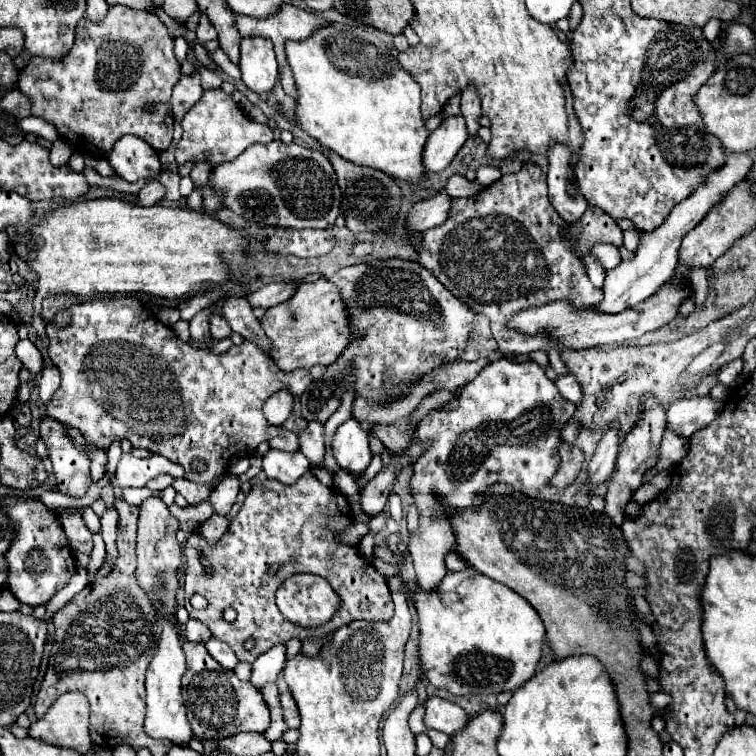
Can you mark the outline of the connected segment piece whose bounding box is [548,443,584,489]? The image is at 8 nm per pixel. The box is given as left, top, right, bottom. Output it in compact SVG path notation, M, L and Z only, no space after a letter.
M560 443L558 445L558 457L560 457L560 465L558 465L558 471L556 475L550 479L548 485L556 487L556 489L564 489L566 485L570 485L576 475L580 473L582 469L582 461L584 461L584 453L574 447L574 445L566 445L566 443Z

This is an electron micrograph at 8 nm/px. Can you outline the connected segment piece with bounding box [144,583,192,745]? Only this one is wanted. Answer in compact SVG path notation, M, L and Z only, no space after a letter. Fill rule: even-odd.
M160 583L154 587L152 595L154 599L150 599L150 605L156 613L156 621L160 627L160 639L158 639L158 647L156 653L150 661L150 667L146 671L146 703L148 703L148 711L146 711L146 721L144 721L144 731L154 737L154 739L170 739L176 745L188 745L188 741L192 739L192 729L190 723L186 719L186 707L182 703L180 697L180 677L186 671L186 661L184 661L184 651L182 651L182 637L178 633L178 625L164 613L164 605L160 603L164 597L166 585Z

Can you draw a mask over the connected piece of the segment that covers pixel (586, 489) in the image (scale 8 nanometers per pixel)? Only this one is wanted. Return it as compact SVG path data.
M608 429L602 435L602 439L600 439L594 457L588 463L586 481L578 487L578 495L592 495L596 487L600 487L602 483L606 483L606 479L610 477L610 473L616 467L618 447L620 447L618 431L616 429Z

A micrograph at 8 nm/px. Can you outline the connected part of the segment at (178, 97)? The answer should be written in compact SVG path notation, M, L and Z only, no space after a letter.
M182 75L180 81L174 85L172 91L172 111L176 121L182 121L182 117L188 113L188 109L202 97L202 87L200 87L200 75Z

